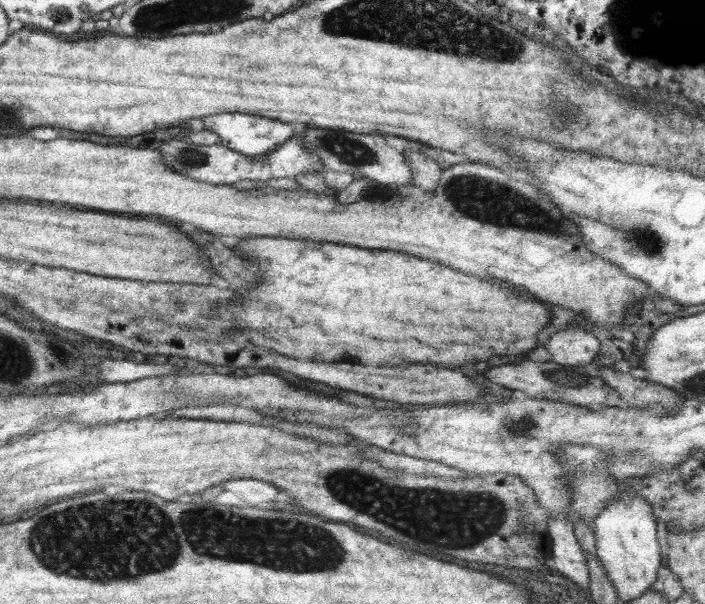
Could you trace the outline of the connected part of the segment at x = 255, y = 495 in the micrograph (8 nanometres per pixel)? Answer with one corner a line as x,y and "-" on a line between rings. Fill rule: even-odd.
230,480
222,486
224,490
234,492
236,496
240,496
248,506
262,506
266,508
268,502
274,502
278,496
278,488
272,486
268,482
260,482
260,480

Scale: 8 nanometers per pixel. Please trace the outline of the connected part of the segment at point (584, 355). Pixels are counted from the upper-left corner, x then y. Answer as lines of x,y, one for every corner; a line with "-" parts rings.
568,322
566,332
554,334
550,338
549,358
560,366
590,368
592,360
597,356
600,341
596,340
590,329
570,328

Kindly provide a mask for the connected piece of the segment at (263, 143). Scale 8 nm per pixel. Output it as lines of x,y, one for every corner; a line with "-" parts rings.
238,111
203,116
202,122
204,129
220,137
220,145
250,158
268,154
271,150
279,147
279,144
285,143
292,135
296,134
296,129
292,123
280,122
263,116
242,114

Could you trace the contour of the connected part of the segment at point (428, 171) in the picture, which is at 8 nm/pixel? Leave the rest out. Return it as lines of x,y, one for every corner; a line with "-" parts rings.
406,151
405,157
407,165
412,171
412,181
420,186
422,190
432,192
440,186
442,180
442,170
438,162
432,156
424,155
419,151

